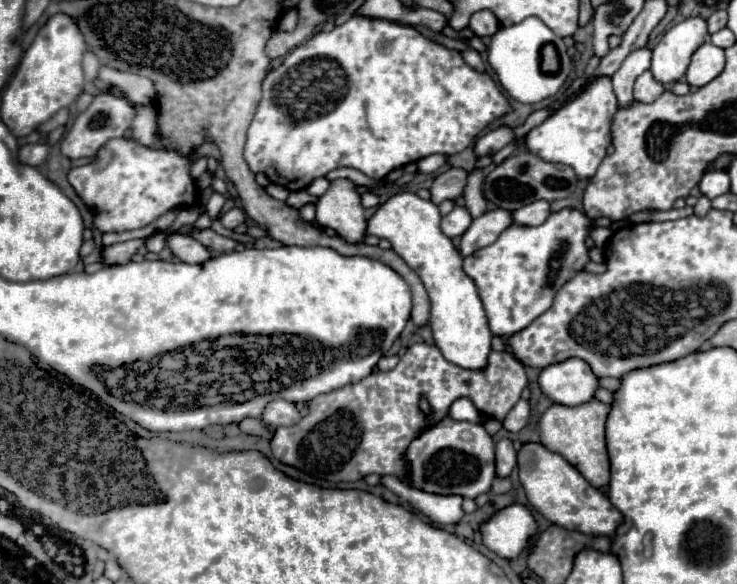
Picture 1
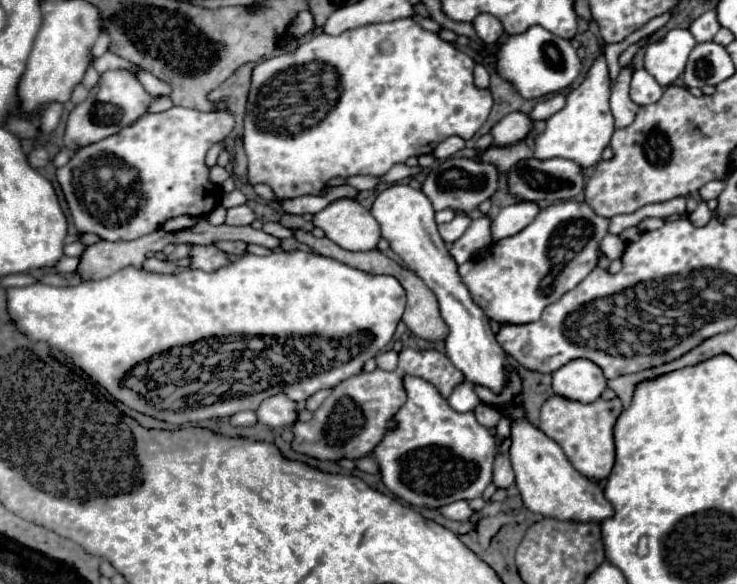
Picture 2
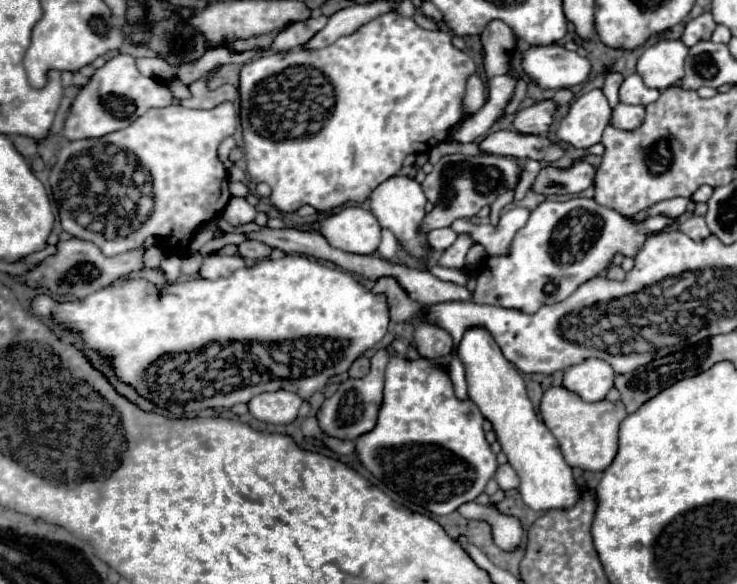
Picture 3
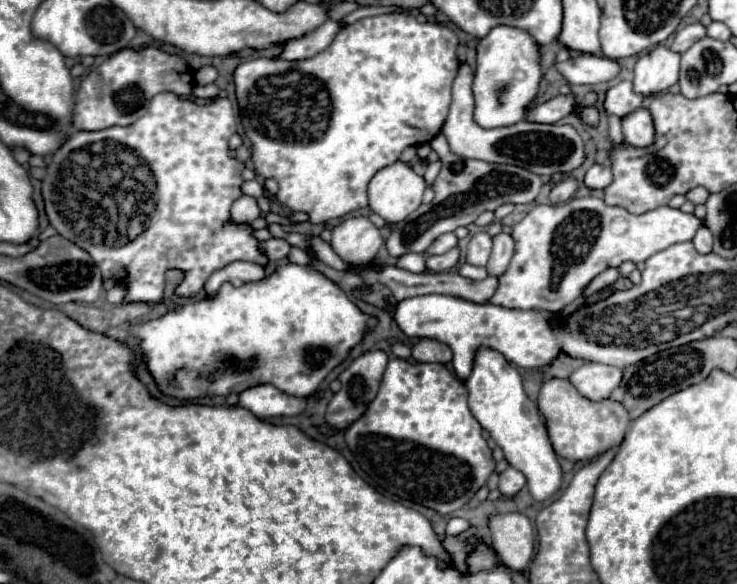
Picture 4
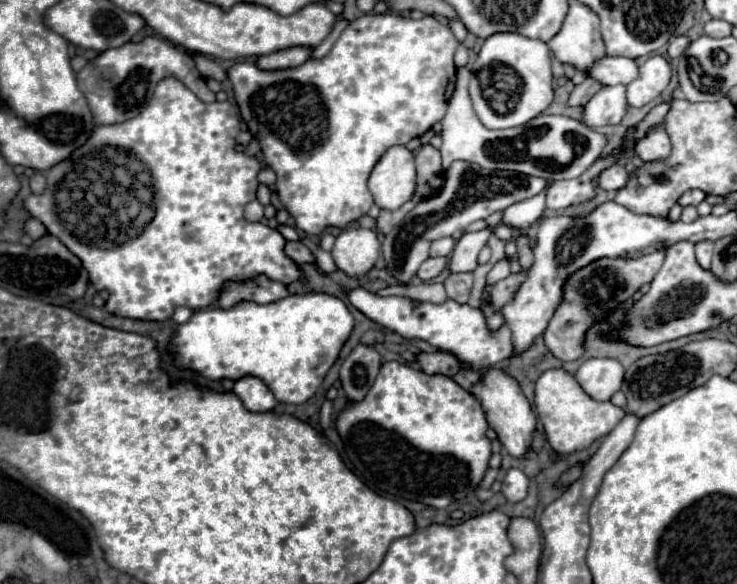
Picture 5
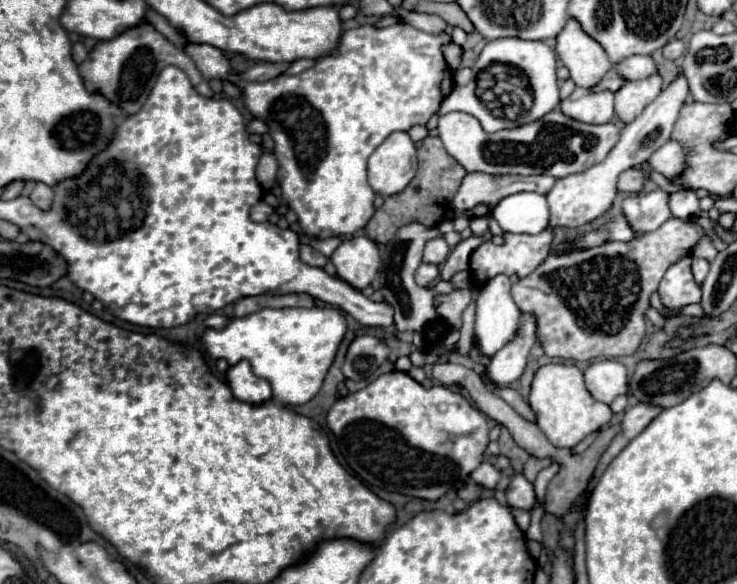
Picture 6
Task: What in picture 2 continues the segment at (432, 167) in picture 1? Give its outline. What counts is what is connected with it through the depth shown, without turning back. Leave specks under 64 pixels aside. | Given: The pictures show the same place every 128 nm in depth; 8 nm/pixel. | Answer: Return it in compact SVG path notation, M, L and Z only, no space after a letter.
M450 136L448 140L444 140L444 142L432 152L432 156L434 156L436 160L446 160L446 158L454 156L458 150L462 150L464 144L466 144L466 142L460 140L458 136Z

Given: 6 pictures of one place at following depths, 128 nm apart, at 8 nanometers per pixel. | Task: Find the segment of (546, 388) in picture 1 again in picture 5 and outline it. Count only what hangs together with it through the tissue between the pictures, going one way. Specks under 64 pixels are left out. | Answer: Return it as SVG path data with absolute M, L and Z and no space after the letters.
M596 358L586 360L576 370L576 380L584 388L584 392L594 400L610 400L610 396L620 390L624 380L624 368L618 360Z

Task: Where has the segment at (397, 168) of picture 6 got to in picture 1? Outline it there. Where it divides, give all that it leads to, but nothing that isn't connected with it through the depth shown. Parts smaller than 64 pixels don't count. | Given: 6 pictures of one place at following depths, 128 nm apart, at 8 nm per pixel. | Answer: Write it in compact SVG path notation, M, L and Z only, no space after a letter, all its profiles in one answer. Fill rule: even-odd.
M412 192L396 194L376 210L368 222L366 234L386 238L392 244L392 250L420 276L430 296L428 326L444 358L462 368L484 368L488 352L492 350L492 332L488 328L486 312L476 292L476 284L462 268L460 252L440 230L438 206L430 200L418 198ZM524 444L518 452L518 468L528 502L546 520L566 530L582 532L586 536L616 536L616 528L624 522L622 512L612 506L606 494L592 488L584 476L580 476L580 472L576 472L576 468L572 468L562 456L548 452L542 444Z

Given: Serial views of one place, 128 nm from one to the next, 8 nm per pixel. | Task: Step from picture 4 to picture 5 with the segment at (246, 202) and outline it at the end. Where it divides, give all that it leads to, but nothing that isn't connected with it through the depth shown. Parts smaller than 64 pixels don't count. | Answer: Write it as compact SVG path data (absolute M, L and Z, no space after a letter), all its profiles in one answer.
M252 200L244 206L244 218L250 222L260 222L264 218L264 206L258 200Z

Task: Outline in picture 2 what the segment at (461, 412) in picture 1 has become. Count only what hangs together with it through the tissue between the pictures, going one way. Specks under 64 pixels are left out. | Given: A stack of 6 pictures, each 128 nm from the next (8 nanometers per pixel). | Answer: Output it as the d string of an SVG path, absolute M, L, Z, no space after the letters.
M462 382L460 386L456 386L456 390L452 392L452 396L448 398L448 404L456 410L456 412L472 412L480 400L472 388L470 382Z

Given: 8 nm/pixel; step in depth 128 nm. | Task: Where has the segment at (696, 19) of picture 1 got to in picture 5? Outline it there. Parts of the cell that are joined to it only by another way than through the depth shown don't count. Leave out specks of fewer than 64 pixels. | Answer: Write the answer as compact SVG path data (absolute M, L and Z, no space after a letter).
M660 54L650 56L640 66L638 78L628 84L628 92L626 92L628 104L640 108L640 106L652 102L668 86L670 78L672 78L672 68L670 68L668 60L662 58Z

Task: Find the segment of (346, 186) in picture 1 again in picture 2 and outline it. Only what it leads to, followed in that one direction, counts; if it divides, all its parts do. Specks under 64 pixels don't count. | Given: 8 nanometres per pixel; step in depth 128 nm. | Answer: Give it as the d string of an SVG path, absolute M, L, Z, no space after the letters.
M350 198L330 202L324 210L314 214L312 222L326 232L326 238L344 250L372 250L380 240L380 226L374 216L362 208L360 202Z

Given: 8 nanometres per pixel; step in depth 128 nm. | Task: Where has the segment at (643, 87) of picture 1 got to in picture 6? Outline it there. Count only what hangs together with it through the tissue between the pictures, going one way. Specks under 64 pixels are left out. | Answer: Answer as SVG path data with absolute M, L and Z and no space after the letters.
M576 88L562 100L562 112L586 124L606 124L614 118L614 92L592 94L586 88Z

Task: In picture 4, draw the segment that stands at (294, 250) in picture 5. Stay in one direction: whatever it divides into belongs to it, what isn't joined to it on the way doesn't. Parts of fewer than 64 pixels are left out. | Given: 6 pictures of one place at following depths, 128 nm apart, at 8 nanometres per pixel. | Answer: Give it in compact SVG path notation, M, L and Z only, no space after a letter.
M270 238L270 240L264 240L258 244L260 252L268 258L268 260L282 260L288 256L290 252L290 244L284 242L284 240L276 240L276 238Z

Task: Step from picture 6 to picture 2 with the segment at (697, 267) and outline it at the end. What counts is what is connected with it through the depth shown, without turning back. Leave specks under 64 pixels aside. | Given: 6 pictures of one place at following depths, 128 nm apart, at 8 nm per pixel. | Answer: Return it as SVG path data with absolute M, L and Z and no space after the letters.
M700 200L700 202L698 202L698 208L690 214L690 220L692 220L692 224L696 224L696 226L704 226L704 224L708 224L710 216L712 216L710 208L706 206L704 200Z

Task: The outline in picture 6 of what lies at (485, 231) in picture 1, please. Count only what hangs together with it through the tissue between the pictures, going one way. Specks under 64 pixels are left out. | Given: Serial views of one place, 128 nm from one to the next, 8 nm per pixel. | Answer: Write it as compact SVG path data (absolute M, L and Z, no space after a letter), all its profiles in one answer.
M420 264L420 268L416 270L416 284L430 286L438 276L440 276L440 270L436 264Z

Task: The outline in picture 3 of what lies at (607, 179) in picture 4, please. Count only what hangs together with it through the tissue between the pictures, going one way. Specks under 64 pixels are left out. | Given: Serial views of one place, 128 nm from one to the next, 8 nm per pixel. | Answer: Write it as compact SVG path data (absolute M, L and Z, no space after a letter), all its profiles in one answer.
M580 160L568 168L558 168L558 166L546 166L538 172L532 190L542 196L554 196L554 194L580 194L588 186L592 186L594 180L594 168Z

